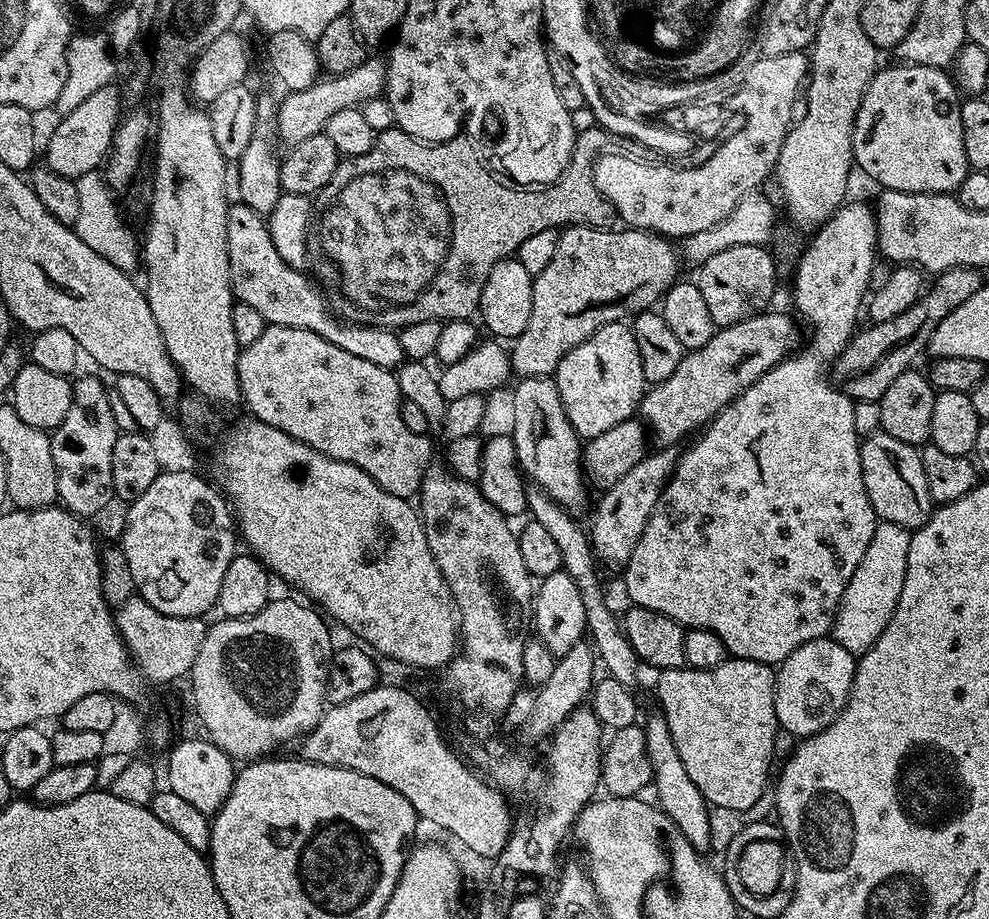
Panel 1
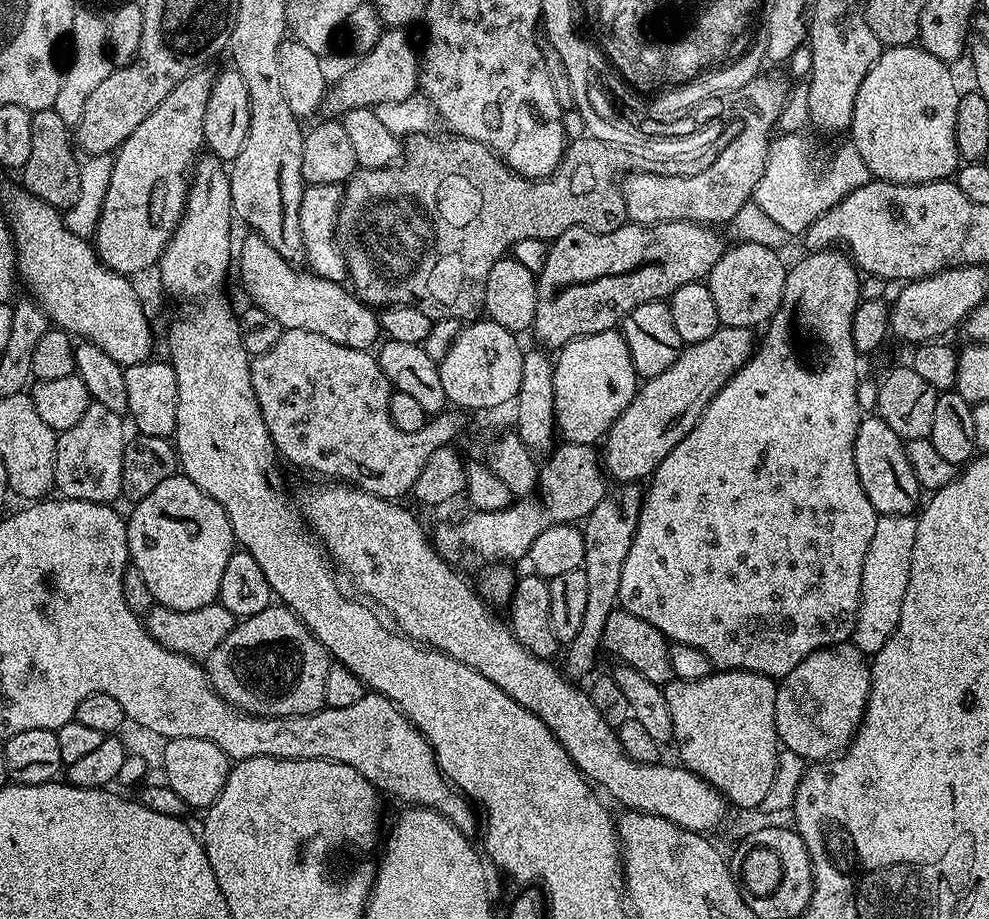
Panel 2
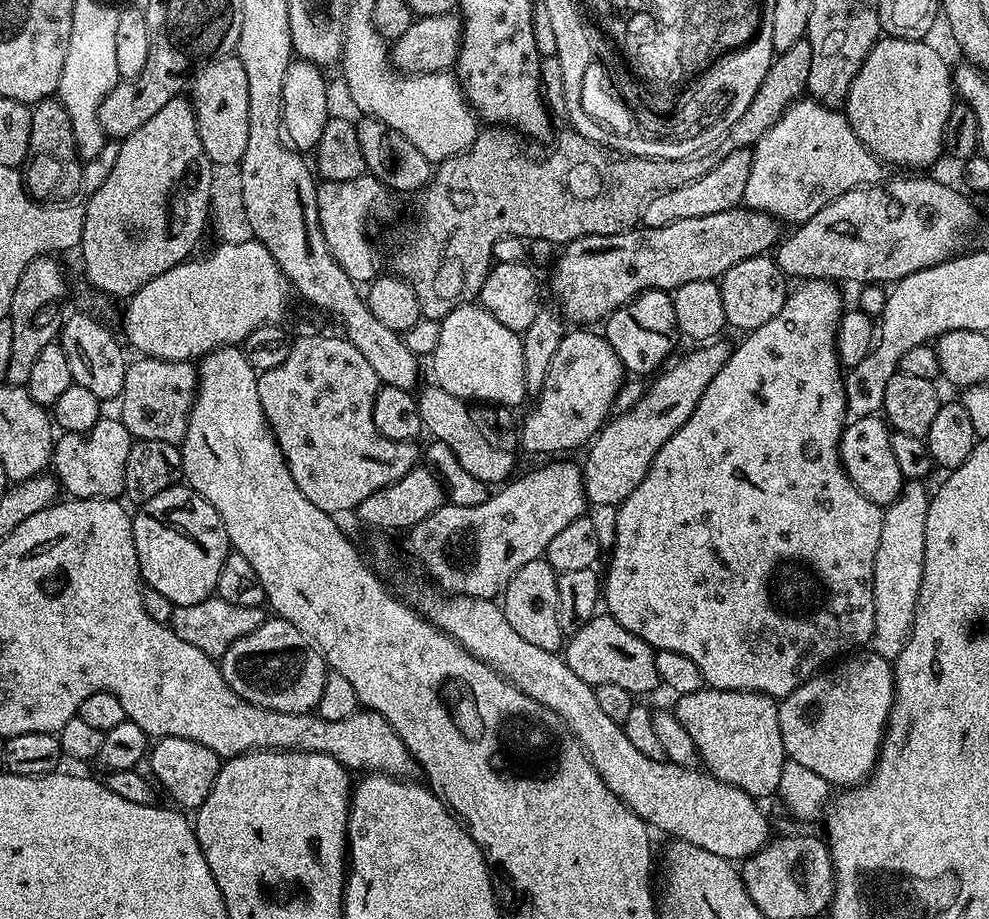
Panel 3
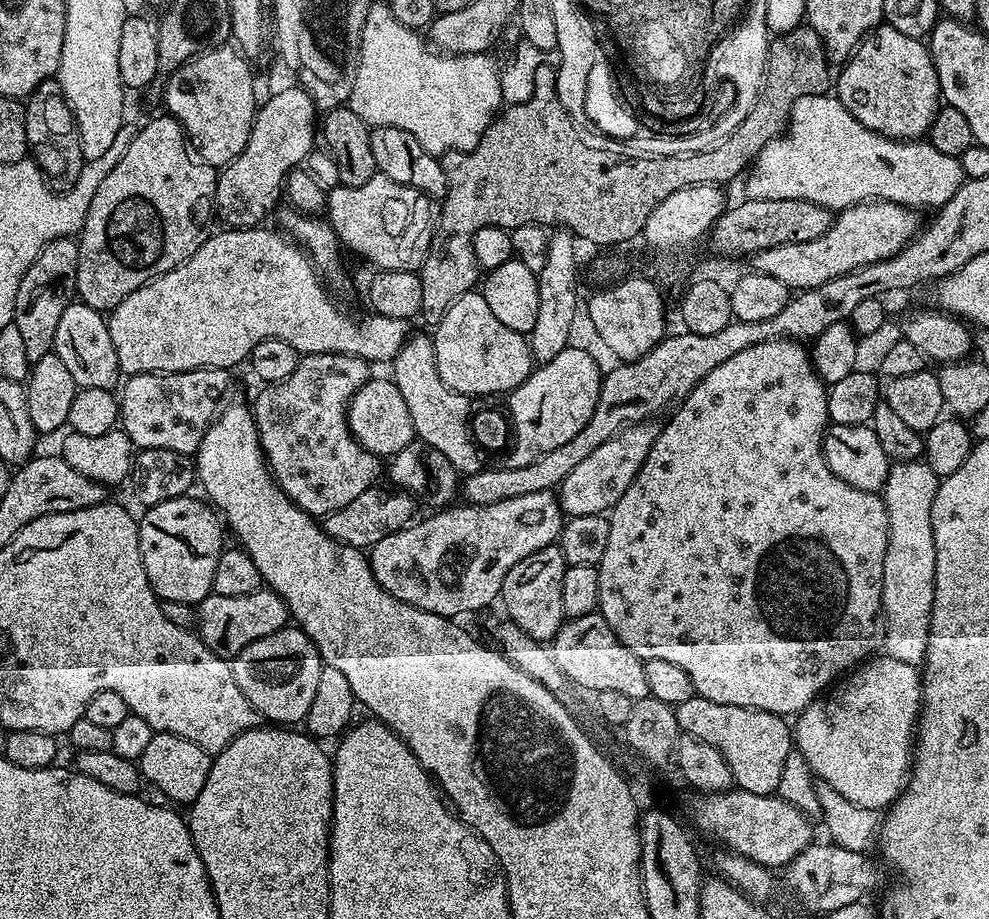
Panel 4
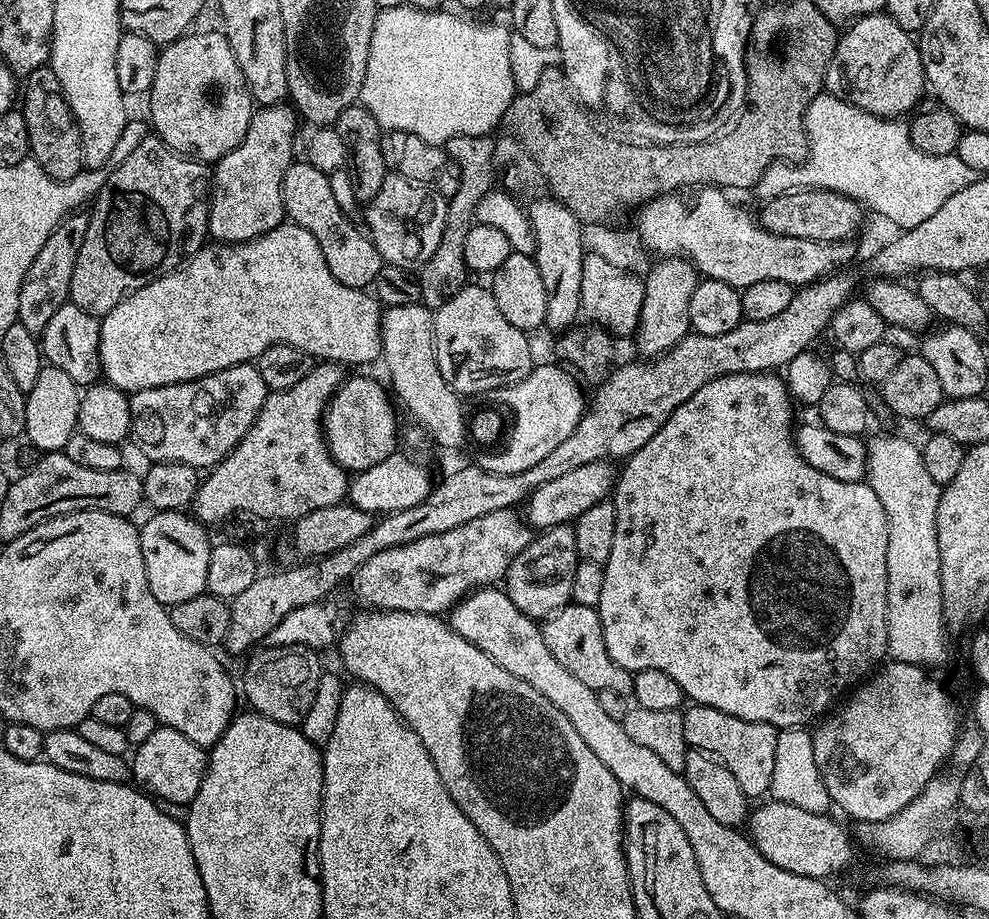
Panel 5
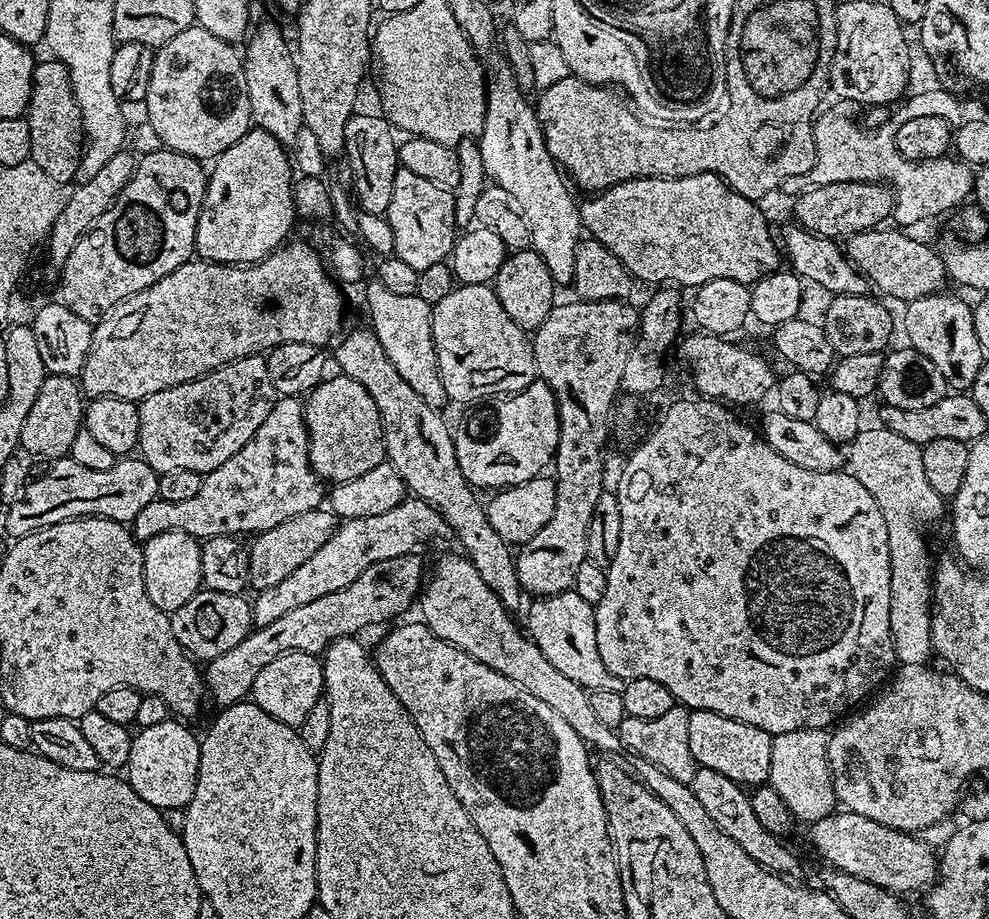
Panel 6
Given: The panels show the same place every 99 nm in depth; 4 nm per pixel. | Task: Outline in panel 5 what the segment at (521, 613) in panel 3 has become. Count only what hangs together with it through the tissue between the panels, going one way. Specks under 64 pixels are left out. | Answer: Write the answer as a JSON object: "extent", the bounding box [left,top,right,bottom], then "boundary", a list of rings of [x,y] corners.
{"extent":[503,524,578,622],"boundary":[[[559,524],[533,535],[532,541],[510,562],[503,587],[510,602],[531,620],[543,622],[570,603],[574,590],[574,570],[578,563],[572,524]]]}

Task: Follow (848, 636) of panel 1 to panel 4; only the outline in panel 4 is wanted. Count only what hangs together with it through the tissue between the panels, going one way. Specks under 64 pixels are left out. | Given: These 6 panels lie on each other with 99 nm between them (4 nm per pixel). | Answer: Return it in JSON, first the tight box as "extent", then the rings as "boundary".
{"extent":[882,460,941,666],"boundary":[[[911,460],[901,464],[893,463],[888,469],[888,477],[882,489],[884,509],[888,512],[888,541],[886,558],[882,566],[882,615],[884,617],[883,651],[898,662],[917,666],[923,665],[928,632],[930,631],[930,614],[934,606],[934,530],[930,510],[934,506],[934,494],[938,490],[941,477],[930,470],[923,460]]]}

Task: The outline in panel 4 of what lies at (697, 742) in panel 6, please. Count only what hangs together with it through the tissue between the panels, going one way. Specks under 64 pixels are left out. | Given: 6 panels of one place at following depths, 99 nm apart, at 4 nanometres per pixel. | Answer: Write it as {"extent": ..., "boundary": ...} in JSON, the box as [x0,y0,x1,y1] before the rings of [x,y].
{"extent":[675,695,794,798],"boundary":[[[697,695],[690,702],[675,705],[675,709],[681,733],[714,746],[726,758],[739,791],[768,798],[779,789],[782,766],[794,751],[794,732],[785,717],[746,706],[722,706],[722,702],[710,702]]]}

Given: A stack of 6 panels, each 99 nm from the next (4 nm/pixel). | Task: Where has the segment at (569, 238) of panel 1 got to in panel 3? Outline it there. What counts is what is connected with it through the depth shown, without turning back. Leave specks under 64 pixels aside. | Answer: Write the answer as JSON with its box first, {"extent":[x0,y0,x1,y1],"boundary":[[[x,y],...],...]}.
{"extent":[552,206,782,326],"boundary":[[[737,206],[730,210],[722,210],[721,212],[711,212],[710,214],[702,214],[694,218],[682,218],[675,220],[669,224],[663,224],[660,228],[649,228],[647,226],[637,226],[631,228],[628,232],[622,234],[610,234],[609,236],[583,236],[577,240],[571,240],[563,249],[564,252],[555,261],[556,269],[552,272],[552,292],[556,295],[555,307],[558,309],[561,317],[565,321],[571,322],[576,326],[596,326],[601,323],[614,310],[618,310],[624,304],[629,304],[636,296],[642,295],[643,292],[650,290],[658,290],[659,292],[671,293],[677,288],[686,286],[686,282],[702,282],[703,280],[719,281],[721,276],[726,274],[726,270],[730,270],[730,266],[738,266],[738,262],[746,262],[746,258],[754,258],[755,256],[763,256],[771,253],[777,247],[778,241],[781,239],[782,231],[781,221],[776,217],[766,214],[765,212],[756,212],[753,208],[747,206]]]}

